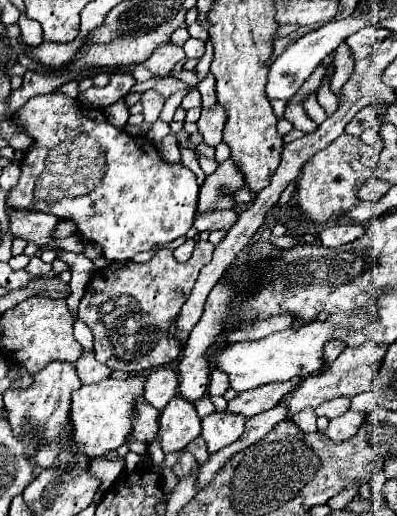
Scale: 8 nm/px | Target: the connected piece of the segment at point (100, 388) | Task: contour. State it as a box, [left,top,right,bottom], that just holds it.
[68,376,146,460]

